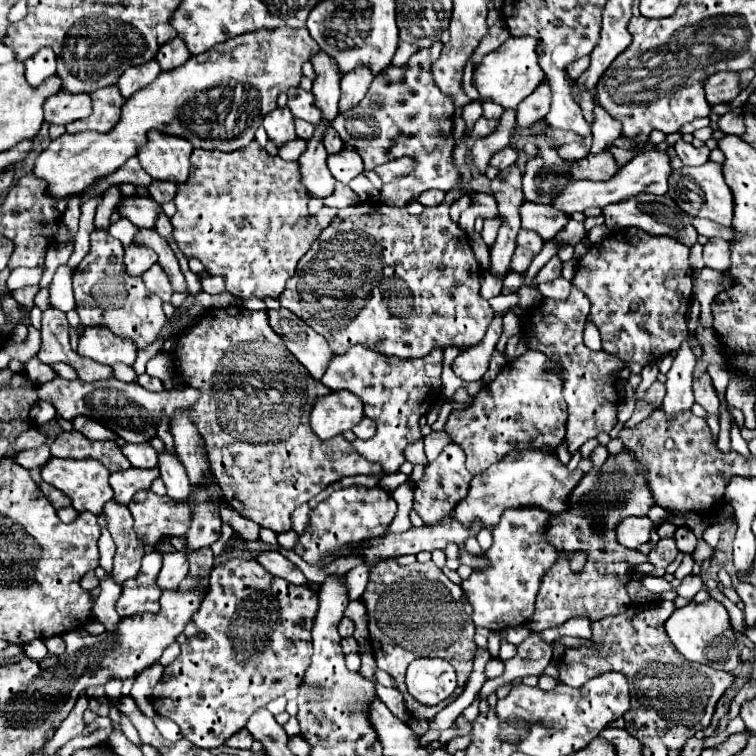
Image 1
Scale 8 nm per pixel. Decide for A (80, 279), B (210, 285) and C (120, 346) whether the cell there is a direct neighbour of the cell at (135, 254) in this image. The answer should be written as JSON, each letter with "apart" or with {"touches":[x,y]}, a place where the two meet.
{"A":{"touches":[125,269]},"B":"apart","C":"apart"}

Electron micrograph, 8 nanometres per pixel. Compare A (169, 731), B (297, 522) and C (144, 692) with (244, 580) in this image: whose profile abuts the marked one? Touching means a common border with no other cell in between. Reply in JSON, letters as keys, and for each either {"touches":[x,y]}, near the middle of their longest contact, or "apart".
{"A":{"touches":[172,721]},"B":"apart","C":{"touches":[152,692]}}

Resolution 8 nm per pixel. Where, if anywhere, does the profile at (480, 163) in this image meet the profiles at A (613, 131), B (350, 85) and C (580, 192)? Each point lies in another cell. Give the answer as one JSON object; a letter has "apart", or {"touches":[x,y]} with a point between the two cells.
{"A":"apart","B":"apart","C":"apart"}

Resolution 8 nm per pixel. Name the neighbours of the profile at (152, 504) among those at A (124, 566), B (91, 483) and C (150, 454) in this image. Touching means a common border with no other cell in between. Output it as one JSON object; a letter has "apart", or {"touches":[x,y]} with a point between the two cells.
{"A":{"touches":[134,528]},"B":"apart","C":"apart"}

